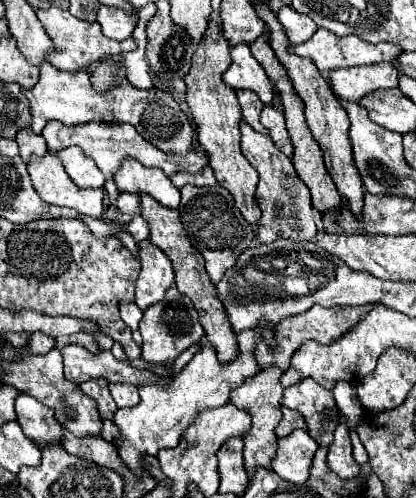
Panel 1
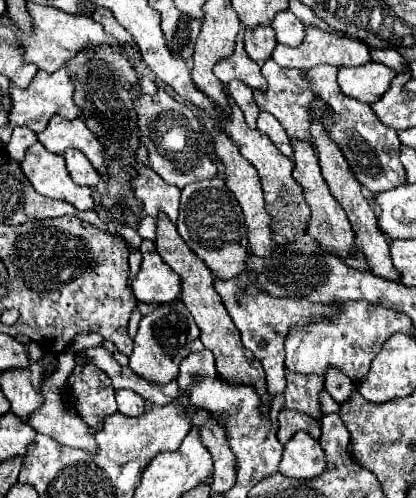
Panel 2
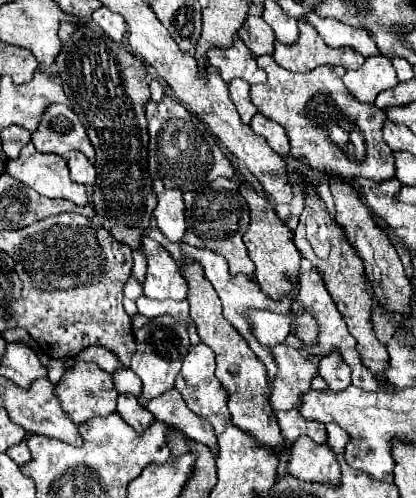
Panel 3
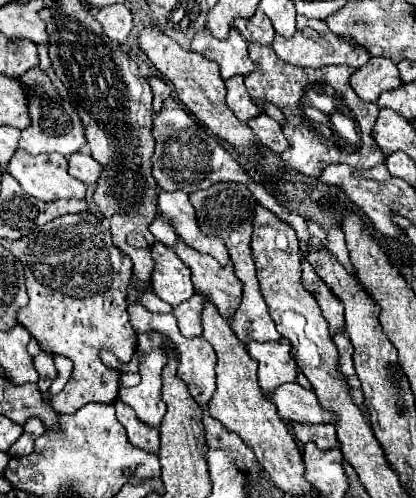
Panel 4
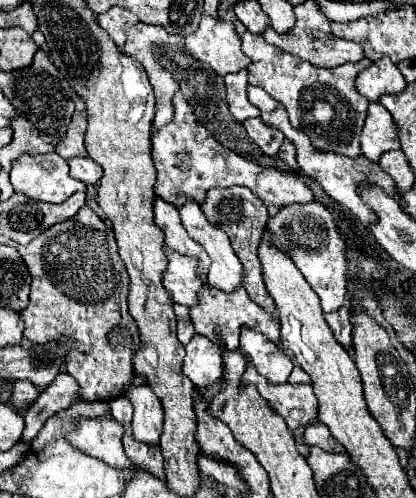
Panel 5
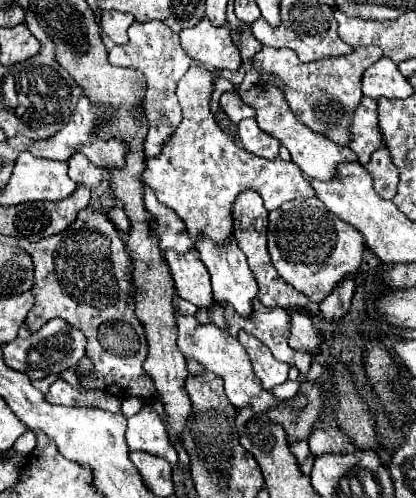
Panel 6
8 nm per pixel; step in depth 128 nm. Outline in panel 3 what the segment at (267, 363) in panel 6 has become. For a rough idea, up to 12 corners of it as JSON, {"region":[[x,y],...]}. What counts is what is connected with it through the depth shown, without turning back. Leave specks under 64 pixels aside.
{"region":[[274,346],[270,380],[276,412],[300,408],[318,366],[308,356]]}

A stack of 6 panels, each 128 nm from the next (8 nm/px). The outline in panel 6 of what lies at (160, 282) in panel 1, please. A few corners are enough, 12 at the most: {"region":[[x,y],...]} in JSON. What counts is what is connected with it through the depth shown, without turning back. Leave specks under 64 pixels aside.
{"region":[[166,250],[176,294],[198,308],[212,304],[210,274],[198,250]]}

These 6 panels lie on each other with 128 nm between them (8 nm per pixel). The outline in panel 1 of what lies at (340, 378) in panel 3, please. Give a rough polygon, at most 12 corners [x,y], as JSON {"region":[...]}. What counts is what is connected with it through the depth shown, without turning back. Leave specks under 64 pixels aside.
{"region":[[336,384],[336,406],[354,430],[364,416],[356,386]]}

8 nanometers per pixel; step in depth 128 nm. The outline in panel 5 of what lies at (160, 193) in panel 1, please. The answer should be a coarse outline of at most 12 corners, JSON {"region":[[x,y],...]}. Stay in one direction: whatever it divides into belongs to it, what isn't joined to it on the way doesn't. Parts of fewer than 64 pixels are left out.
{"region":[[192,198],[178,208],[188,236],[212,258],[208,284],[242,286],[242,264],[228,236],[204,220]]}

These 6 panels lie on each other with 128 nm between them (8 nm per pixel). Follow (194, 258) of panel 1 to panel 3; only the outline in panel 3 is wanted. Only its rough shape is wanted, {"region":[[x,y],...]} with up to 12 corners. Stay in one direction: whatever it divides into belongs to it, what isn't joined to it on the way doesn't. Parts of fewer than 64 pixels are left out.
{"region":[[184,258],[190,318],[216,354],[232,422],[284,452],[266,368]]}

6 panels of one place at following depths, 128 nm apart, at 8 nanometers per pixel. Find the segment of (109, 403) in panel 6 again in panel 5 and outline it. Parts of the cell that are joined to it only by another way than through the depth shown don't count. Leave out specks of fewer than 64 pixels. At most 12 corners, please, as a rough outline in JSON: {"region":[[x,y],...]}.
{"region":[[58,374],[24,414],[30,444],[44,422],[70,408],[76,380]]}

